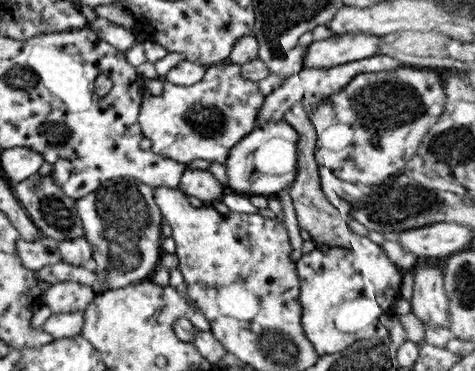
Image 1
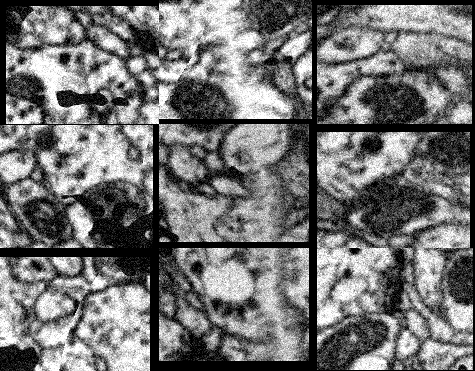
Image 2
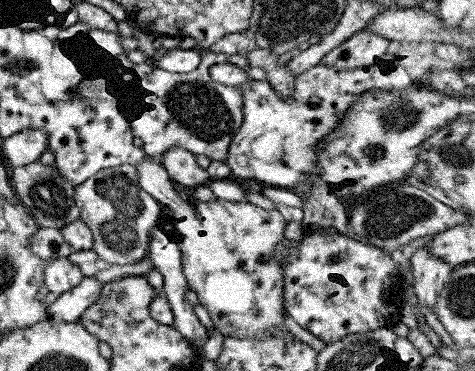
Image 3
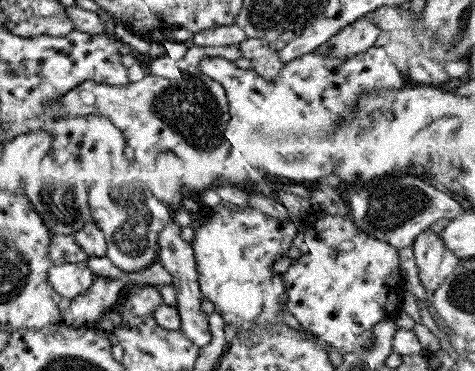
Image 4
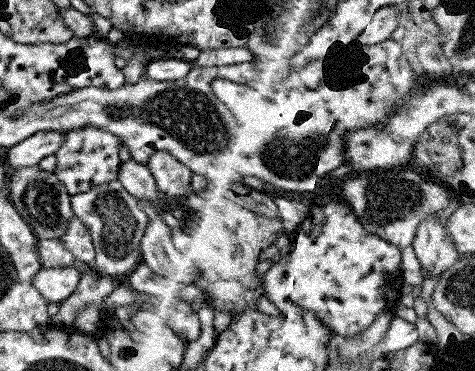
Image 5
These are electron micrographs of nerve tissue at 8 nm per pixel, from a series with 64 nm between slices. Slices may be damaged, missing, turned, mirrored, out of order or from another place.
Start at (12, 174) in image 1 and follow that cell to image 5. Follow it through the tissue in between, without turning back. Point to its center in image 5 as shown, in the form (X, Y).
(27, 153)

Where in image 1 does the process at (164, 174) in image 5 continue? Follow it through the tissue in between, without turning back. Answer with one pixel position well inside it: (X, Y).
(196, 184)

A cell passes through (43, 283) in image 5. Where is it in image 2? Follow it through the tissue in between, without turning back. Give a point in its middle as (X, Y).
(51, 305)

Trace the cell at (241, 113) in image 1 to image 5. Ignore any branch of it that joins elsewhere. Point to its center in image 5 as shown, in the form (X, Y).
(181, 117)

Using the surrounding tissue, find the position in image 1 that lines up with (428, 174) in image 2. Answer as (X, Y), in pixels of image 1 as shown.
(429, 170)

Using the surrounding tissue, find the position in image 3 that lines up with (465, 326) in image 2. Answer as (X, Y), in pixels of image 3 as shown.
(467, 342)

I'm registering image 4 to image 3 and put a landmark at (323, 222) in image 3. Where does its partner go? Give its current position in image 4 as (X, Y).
(327, 215)

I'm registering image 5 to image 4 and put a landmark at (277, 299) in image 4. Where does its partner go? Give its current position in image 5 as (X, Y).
(266, 295)

